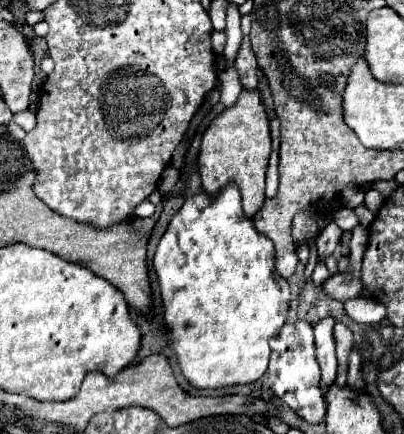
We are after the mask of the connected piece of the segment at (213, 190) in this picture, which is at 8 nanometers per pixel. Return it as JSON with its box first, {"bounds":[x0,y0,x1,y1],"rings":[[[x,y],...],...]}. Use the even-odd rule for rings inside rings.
{"bounds":[199,90,269,218],"rings":[[[243,90],[239,102],[233,108],[227,108],[223,114],[219,114],[203,136],[199,152],[199,172],[203,180],[203,190],[209,196],[217,196],[219,190],[229,182],[237,184],[243,198],[243,210],[247,218],[253,218],[253,214],[265,202],[265,172],[269,152],[269,120],[261,104],[259,92]]]}

